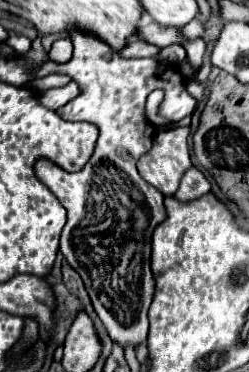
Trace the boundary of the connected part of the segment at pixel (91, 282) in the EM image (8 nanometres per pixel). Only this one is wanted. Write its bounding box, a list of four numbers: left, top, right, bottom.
[33,33,197,343]

